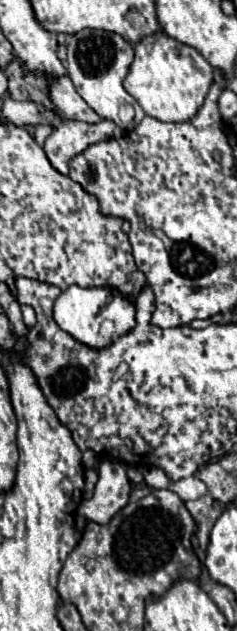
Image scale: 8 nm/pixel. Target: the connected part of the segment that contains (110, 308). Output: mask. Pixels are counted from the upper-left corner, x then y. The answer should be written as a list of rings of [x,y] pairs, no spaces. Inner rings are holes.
[[[70,286],[66,288],[54,304],[54,320],[56,324],[68,332],[70,336],[74,336],[78,342],[92,346],[92,348],[106,348],[110,346],[116,338],[120,338],[122,334],[130,332],[136,326],[136,306],[134,302],[130,302],[124,294],[116,292],[116,290],[108,290],[108,288],[80,288],[80,286]],[[104,320],[112,320],[114,322],[114,334],[112,338],[106,338],[100,334],[100,324]]]

